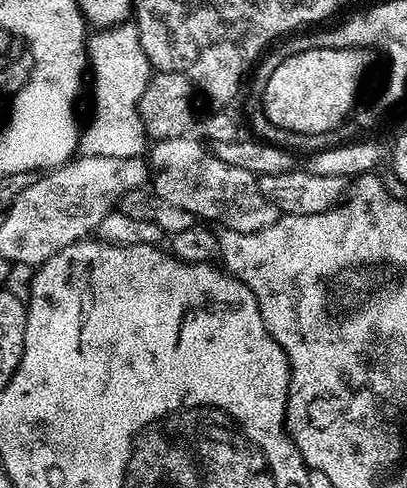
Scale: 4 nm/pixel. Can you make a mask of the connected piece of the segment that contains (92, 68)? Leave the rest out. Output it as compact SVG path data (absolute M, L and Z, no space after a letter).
M112 27L95 31L87 39L89 85L91 81L91 118L77 137L78 152L85 156L129 159L143 157L149 138L139 117L139 100L150 83L153 70L139 39L131 27Z

